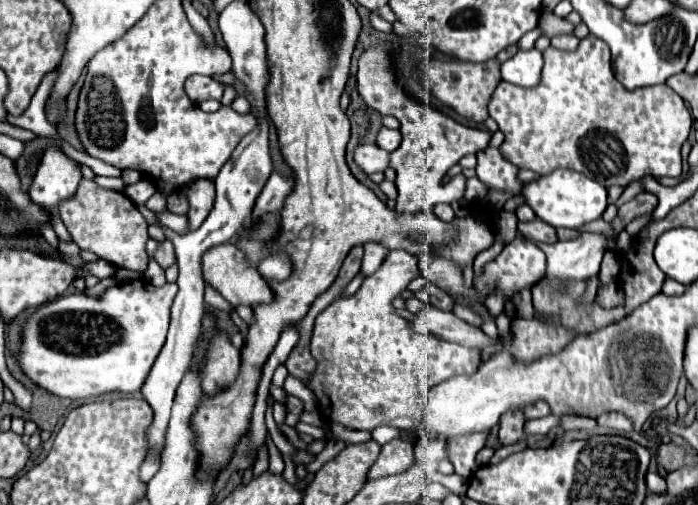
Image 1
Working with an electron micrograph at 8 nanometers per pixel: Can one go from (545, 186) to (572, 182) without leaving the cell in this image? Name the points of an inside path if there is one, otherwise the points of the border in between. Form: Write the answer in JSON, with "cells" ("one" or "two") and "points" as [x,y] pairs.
{"cells":"one","points":[[553,190]]}

